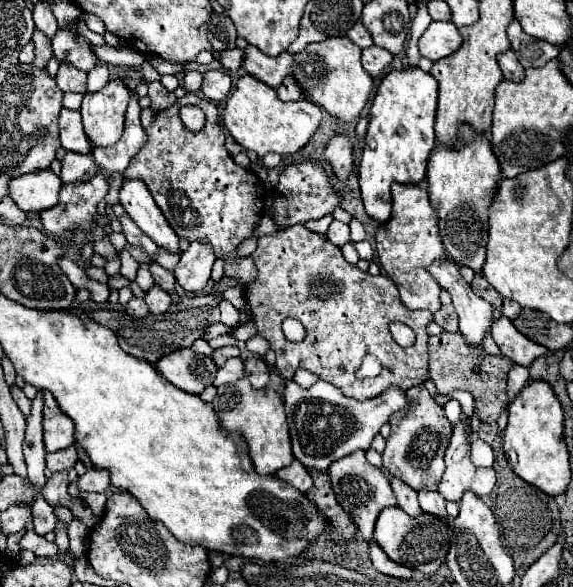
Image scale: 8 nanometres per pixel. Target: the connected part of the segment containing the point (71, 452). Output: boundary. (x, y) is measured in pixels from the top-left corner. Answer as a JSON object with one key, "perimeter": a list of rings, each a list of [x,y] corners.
{"perimeter":[[[66,447],[66,449],[62,449],[62,451],[48,453],[48,455],[46,455],[46,467],[48,467],[52,473],[62,471],[62,469],[72,469],[76,461],[78,461],[78,455],[76,455],[76,449],[74,449],[74,447]]]}

